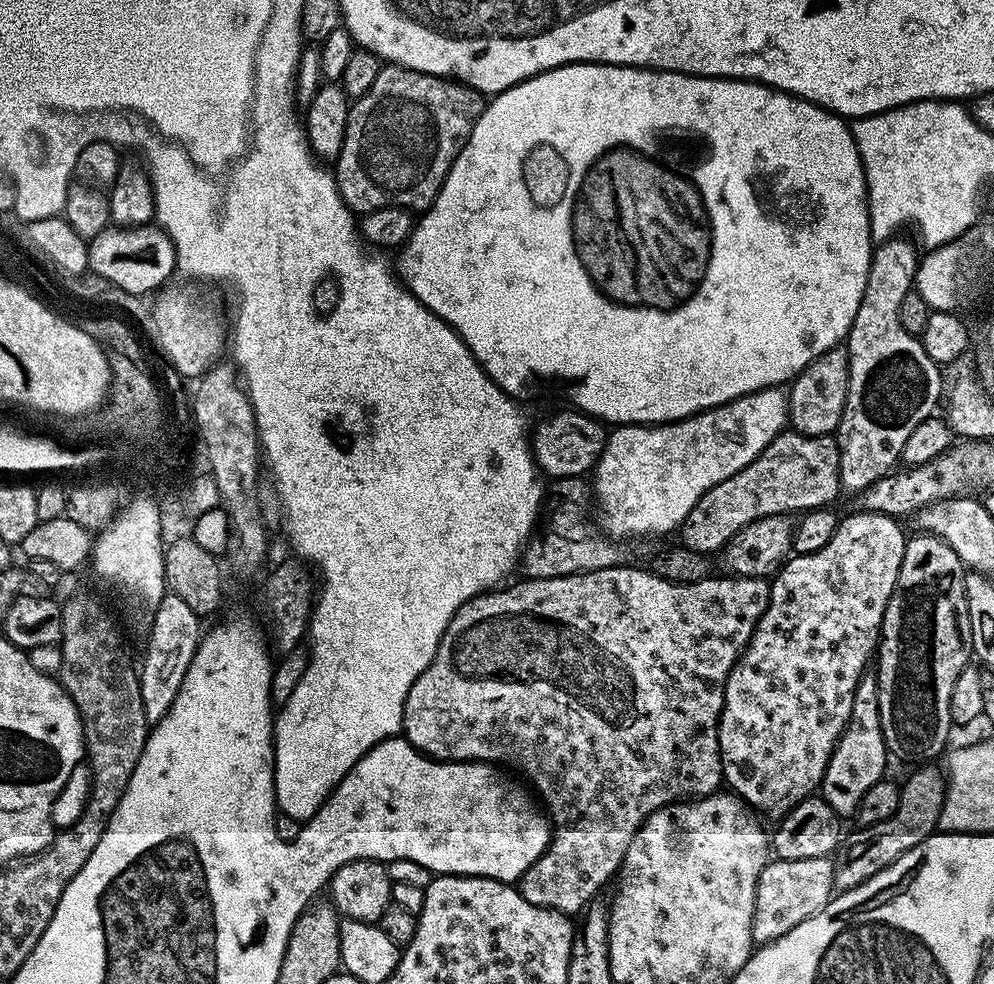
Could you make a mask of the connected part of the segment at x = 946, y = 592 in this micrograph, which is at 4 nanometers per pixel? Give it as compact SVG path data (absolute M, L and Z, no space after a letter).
M913 534L907 537L902 554L902 566L898 570L898 582L896 589L892 591L890 602L886 606L884 620L880 624L880 643L878 645L878 660L880 656L880 669L874 672L878 682L878 706L880 707L880 717L882 718L882 734L888 747L889 753L900 760L920 760L916 762L932 762L940 751L943 753L949 747L948 731L954 728L952 715L950 714L950 694L954 694L954 682L958 682L958 674L969 667L972 656L972 631L970 630L970 614L968 613L968 595L964 585L966 567L960 560L955 550L942 538L929 534Z

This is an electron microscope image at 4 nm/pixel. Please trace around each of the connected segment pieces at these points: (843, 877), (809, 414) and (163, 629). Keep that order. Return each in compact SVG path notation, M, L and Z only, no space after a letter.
M936 766L917 767L920 769L910 773L908 781L899 785L898 806L894 814L890 814L890 818L882 818L882 822L874 822L869 828L857 827L856 832L850 833L849 836L847 833L834 860L834 882L840 892L849 892L851 888L874 878L874 874L886 870L886 866L902 858L902 854L921 844L925 838L939 829L946 776L941 769L939 772L932 767Z
M837 346L820 355L793 379L788 390L789 425L795 432L807 436L835 433L845 410L849 390L849 358L845 347Z
M171 594L164 595L162 602L158 602L150 620L152 629L148 632L144 661L139 661L138 664L138 675L144 714L149 722L155 722L162 719L170 710L182 686L182 678L186 678L186 670L200 645L202 620L194 614L194 610L190 610L190 606L186 606L186 602L182 602L182 598Z

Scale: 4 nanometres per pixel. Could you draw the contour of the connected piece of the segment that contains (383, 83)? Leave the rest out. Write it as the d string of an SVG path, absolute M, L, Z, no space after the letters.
M397 64L381 67L374 86L370 86L366 94L355 97L349 107L346 134L340 155L334 160L336 188L345 204L356 214L367 214L379 208L407 208L416 214L423 213L436 201L452 163L466 146L476 119L484 112L485 103L485 97L475 88L451 78L409 72Z

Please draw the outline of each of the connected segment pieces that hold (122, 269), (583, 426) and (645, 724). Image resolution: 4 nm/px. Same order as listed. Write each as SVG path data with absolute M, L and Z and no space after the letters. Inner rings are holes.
M109 226L88 244L88 267L92 274L103 276L114 288L121 288L135 296L147 297L148 292L155 293L163 289L169 283L168 275L176 272L176 246L159 226Z
M566 408L566 411L548 417L537 427L533 427L530 436L532 456L537 467L543 475L548 474L548 478L552 480L558 477L587 475L595 467L607 440L608 432L604 428L605 425L595 417L572 408Z
M632 567L603 568L562 578L524 578L521 579L521 584L516 584L513 588L489 590L466 601L456 611L454 618L450 618L430 666L426 666L422 674L418 674L418 678L410 686L410 694L406 694L402 736L419 752L434 760L475 760L493 766L503 766L505 769L513 768L508 770L513 773L521 772L525 776L523 779L531 785L534 792L536 787L535 795L550 817L552 839L549 840L546 851L538 858L538 862L534 862L534 866L530 866L530 870L526 870L526 874L520 877L518 891L522 898L526 898L526 902L539 908L552 908L565 914L583 913L588 903L601 895L600 887L611 876L613 879L619 873L634 834L644 825L645 818L651 812L667 804L675 804L677 800L711 796L719 789L716 787L721 787L724 779L724 767L720 761L720 721L716 718L722 714L723 692L730 678L730 670L739 662L754 634L756 623L762 618L768 605L769 581L758 576L720 574L717 575L717 580L709 578L693 584L675 584L658 578L647 567ZM576 604L628 604L628 608L598 609L596 620L600 624L593 626L592 636L584 637L582 633L576 632ZM584 647L592 648L592 652L584 656L583 650L580 649ZM583 660L584 669L576 668L576 664L582 663ZM591 692L592 716L588 712L579 716L576 713L576 696L588 696Z

